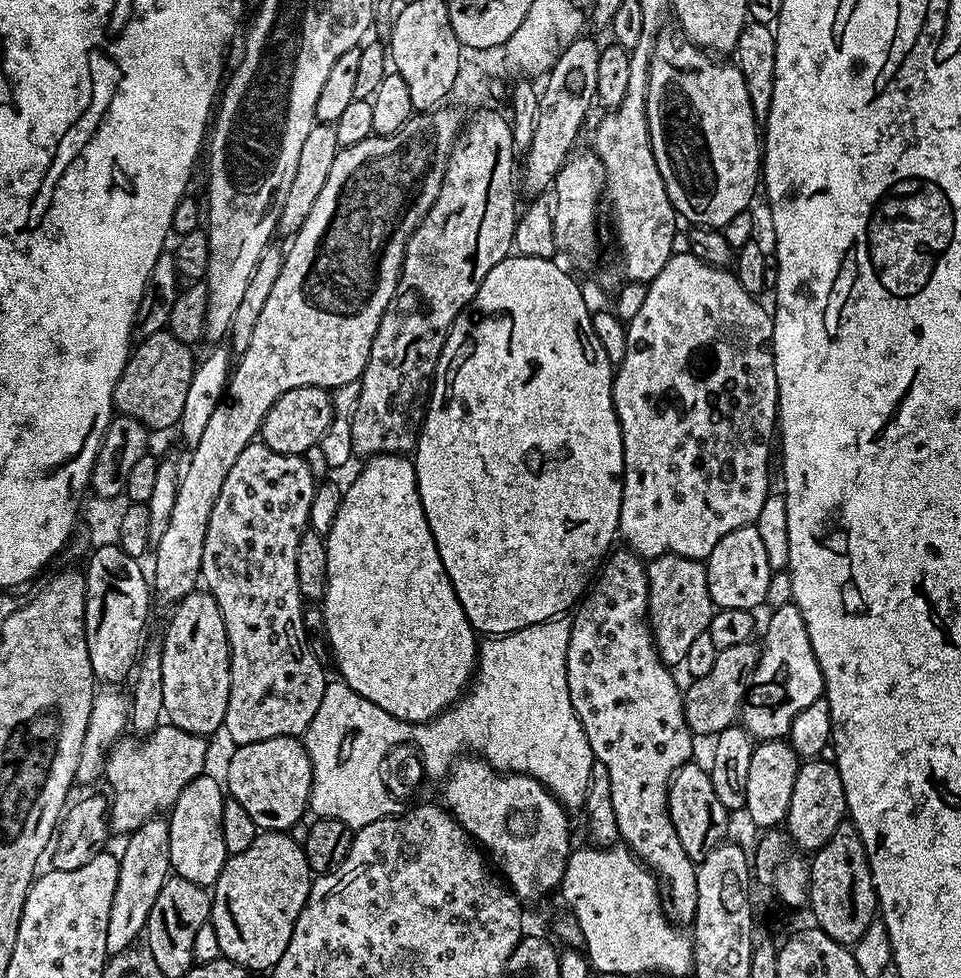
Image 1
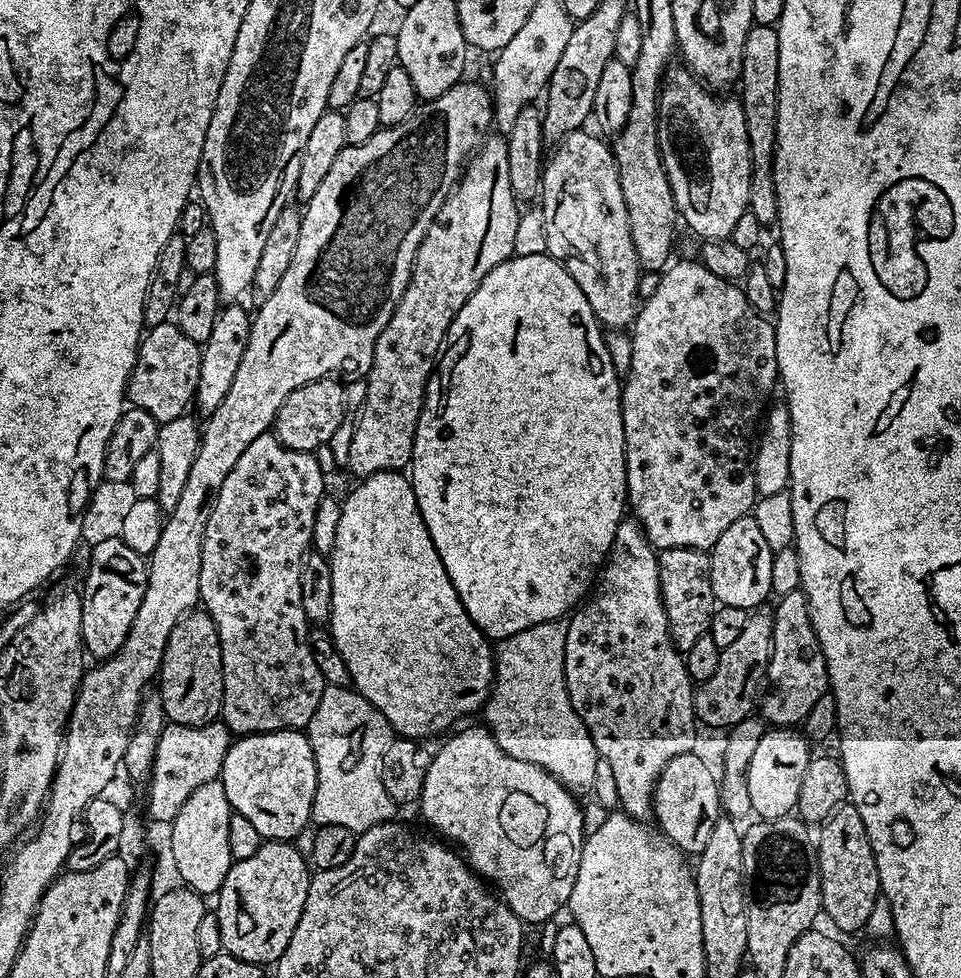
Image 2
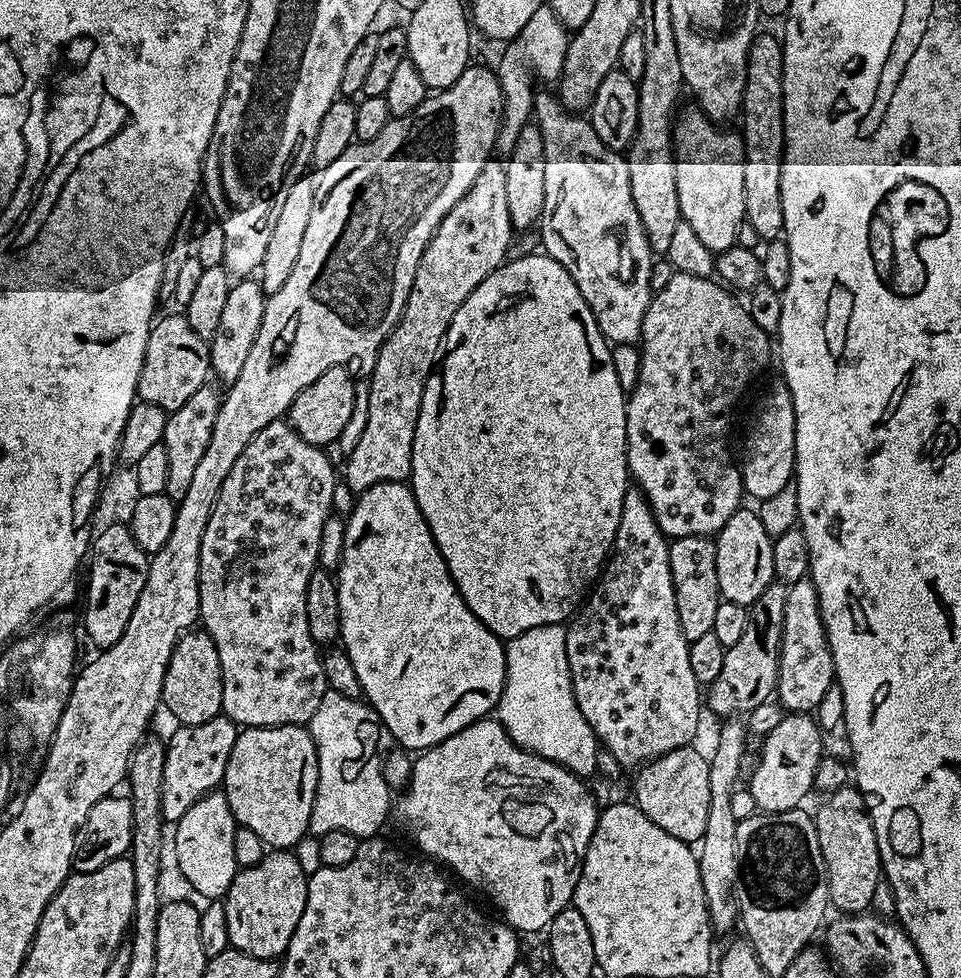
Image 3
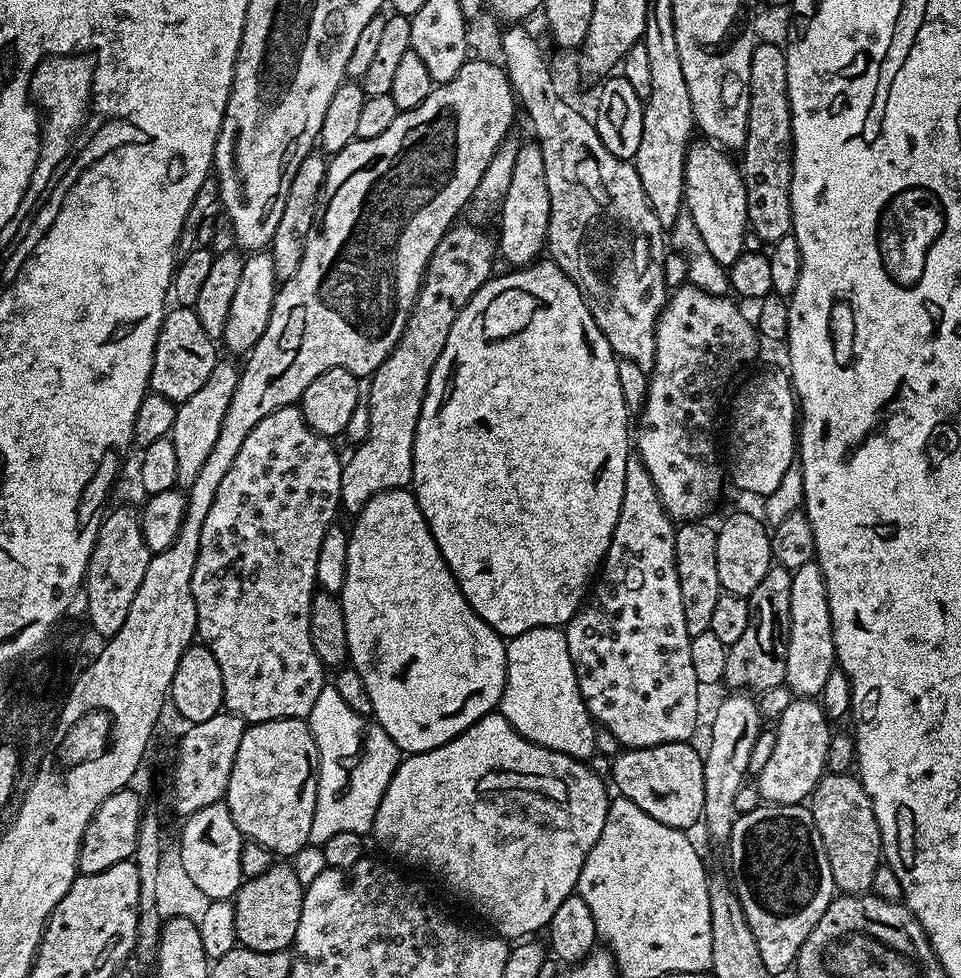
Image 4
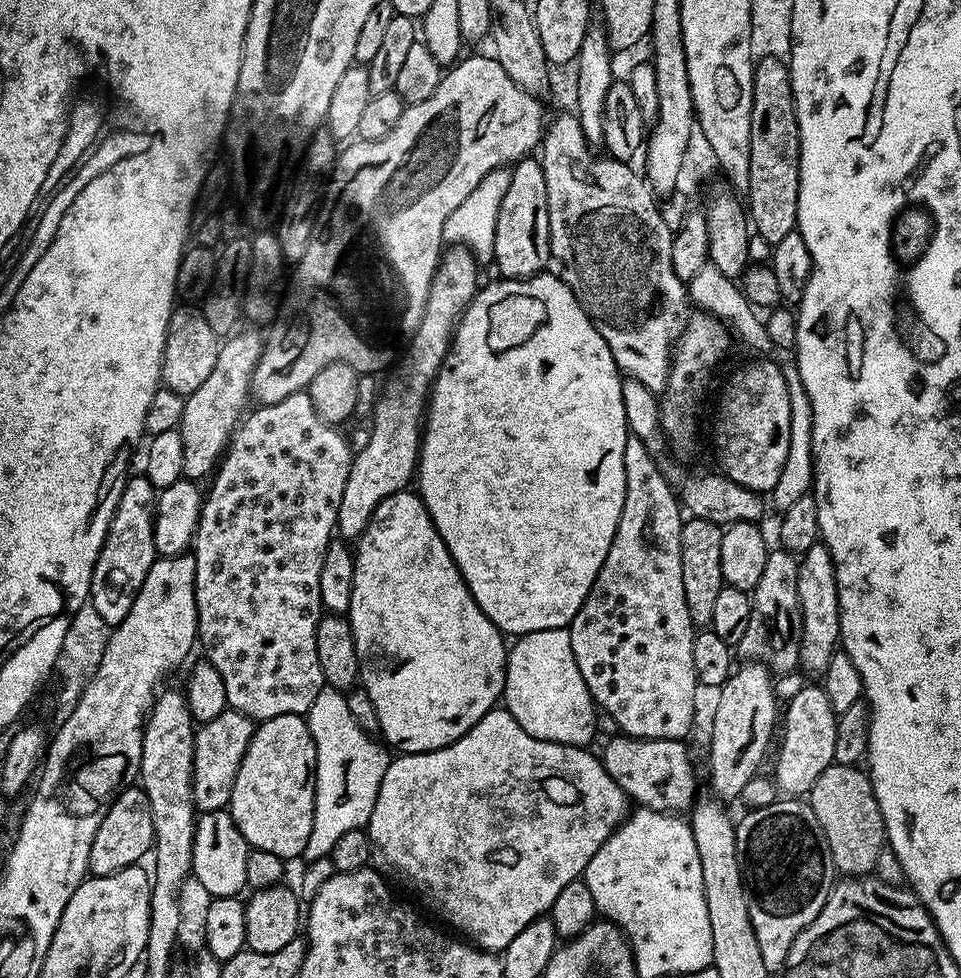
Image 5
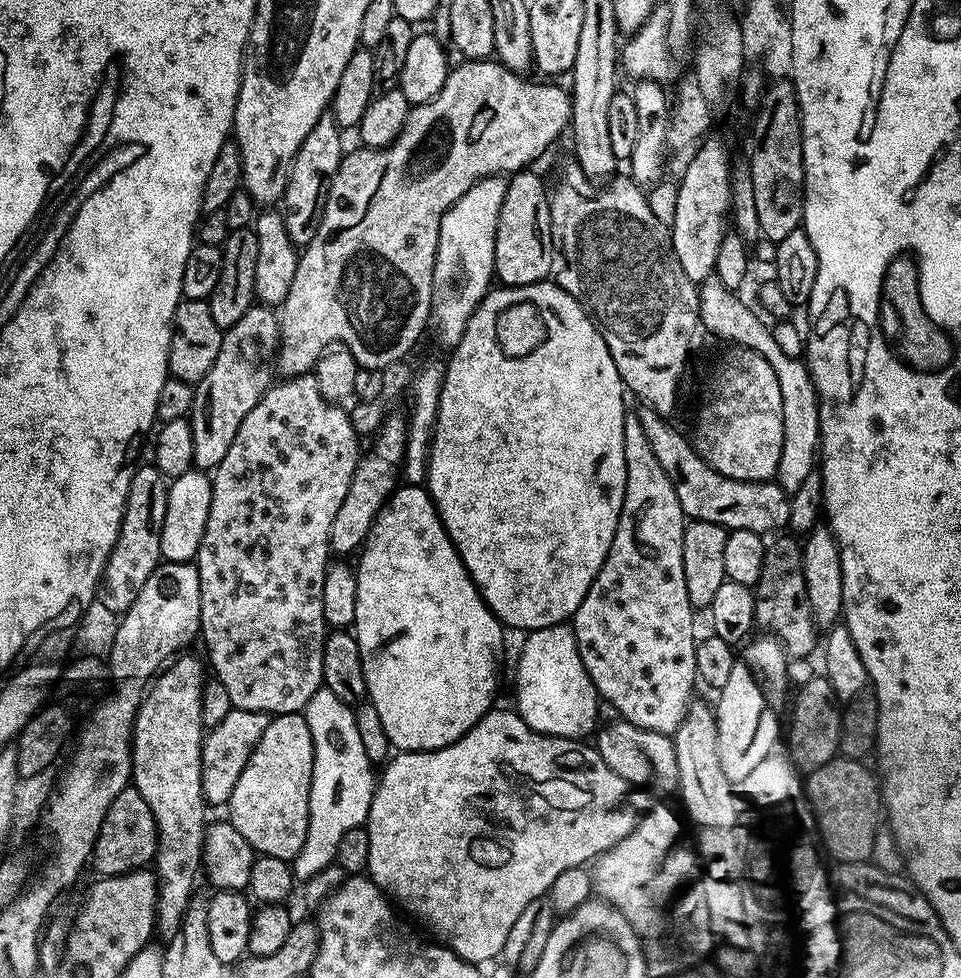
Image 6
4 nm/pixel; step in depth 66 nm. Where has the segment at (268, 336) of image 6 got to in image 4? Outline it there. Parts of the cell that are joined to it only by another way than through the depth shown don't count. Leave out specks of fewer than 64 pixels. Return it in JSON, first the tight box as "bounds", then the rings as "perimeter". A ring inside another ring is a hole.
{"bounds":[170,358,240,490],"perimeter":[[[224,358],[217,359],[214,370],[210,370],[210,378],[206,378],[206,382],[202,382],[202,387],[195,394],[190,394],[190,398],[178,405],[170,433],[178,461],[177,489],[186,490],[194,486],[206,458],[210,455],[210,450],[214,450],[214,442],[218,442],[222,420],[226,418],[226,410],[230,410],[230,400],[234,398],[234,390],[239,381],[240,368]]]}

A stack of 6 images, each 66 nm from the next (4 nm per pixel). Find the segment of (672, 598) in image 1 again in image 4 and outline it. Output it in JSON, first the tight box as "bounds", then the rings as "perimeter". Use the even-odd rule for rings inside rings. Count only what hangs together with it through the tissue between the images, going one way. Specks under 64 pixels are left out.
{"bounds":[676,519,722,637],"perimeter":[[[703,519],[681,523],[676,530],[676,569],[678,582],[682,586],[682,610],[686,613],[686,630],[694,637],[708,631],[714,606],[722,594],[718,582],[718,538],[717,529],[704,524]]]}

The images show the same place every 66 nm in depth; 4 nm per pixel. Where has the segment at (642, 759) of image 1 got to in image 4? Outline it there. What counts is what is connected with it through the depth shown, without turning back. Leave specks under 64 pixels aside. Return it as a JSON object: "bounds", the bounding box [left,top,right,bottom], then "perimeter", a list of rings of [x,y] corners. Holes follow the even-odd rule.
{"bounds":[566,455,702,749],"perimeter":[[[629,455],[622,510],[594,591],[566,625],[569,654],[581,698],[593,721],[610,730],[625,749],[691,741],[700,716],[702,685],[694,678],[694,665],[690,662],[692,637],[686,630],[686,613],[682,610],[682,586],[676,569],[676,530],[677,525],[660,501],[660,492],[648,467],[639,455]]]}

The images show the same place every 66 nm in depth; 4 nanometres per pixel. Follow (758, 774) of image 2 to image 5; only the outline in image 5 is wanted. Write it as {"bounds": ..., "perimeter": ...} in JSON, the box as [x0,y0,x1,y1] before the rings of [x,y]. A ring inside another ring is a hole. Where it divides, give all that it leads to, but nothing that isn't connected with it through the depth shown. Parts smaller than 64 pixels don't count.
{"bounds":[774,686,837,798],"perimeter":[[[806,686],[794,694],[794,698],[787,701],[785,710],[782,712],[782,732],[784,737],[780,740],[780,753],[776,756],[776,773],[774,779],[777,789],[781,793],[787,794],[792,798],[803,797],[818,782],[818,774],[826,770],[834,763],[834,738],[836,737],[836,717],[837,713],[830,706],[830,698],[826,698],[823,687]]]}

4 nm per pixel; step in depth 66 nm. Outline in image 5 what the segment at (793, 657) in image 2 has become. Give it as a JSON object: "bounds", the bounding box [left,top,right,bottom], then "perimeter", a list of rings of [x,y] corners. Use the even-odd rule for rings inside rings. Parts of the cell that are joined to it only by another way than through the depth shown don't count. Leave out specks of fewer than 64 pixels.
{"bounds":[798,542,840,674],"perimeter":[[[822,542],[810,546],[810,550],[806,550],[803,556],[799,557],[799,562],[798,602],[802,614],[799,667],[808,674],[811,672],[822,674],[840,643],[840,607],[836,571],[830,558],[830,550]]]}

